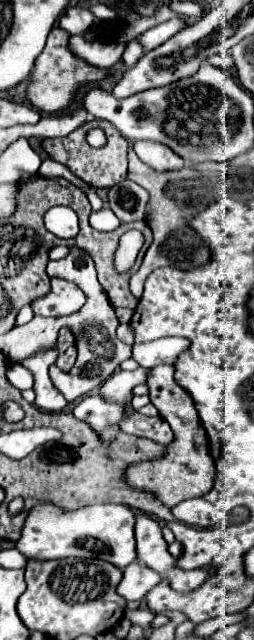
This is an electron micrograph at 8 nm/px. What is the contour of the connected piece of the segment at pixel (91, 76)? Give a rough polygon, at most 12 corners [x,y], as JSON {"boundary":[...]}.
{"boundary":[[53,27],[27,83],[27,101],[55,115],[107,69],[69,49]]}

